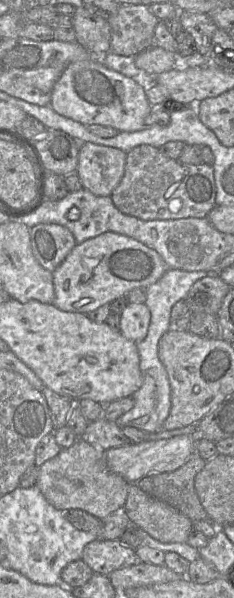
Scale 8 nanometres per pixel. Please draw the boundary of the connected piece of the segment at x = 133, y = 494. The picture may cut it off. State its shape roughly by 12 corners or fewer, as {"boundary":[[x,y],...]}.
{"boundary":[[130,484],[124,509],[162,543],[186,544],[185,515]]}

